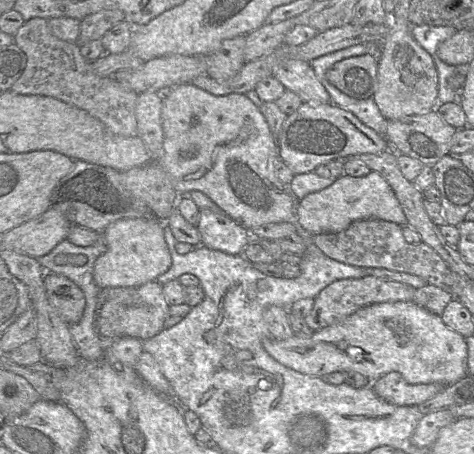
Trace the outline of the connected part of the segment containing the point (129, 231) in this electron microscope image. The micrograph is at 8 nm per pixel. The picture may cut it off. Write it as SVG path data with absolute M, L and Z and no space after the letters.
M153 215L111 223L103 233L106 251L94 263L94 281L98 288L139 287L165 273L171 267L172 258L164 228L165 222Z

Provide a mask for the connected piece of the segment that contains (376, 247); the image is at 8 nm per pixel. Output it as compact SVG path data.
M380 219L357 220L340 232L313 235L313 242L326 256L334 260L352 266L385 268L417 275L428 284L451 293L454 299L458 274L426 243L408 243L403 236L402 227Z

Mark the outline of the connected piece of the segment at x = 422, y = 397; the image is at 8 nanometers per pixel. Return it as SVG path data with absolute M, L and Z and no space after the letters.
M396 371L386 373L372 382L372 388L378 397L398 406L420 405L445 386L441 383L410 384Z

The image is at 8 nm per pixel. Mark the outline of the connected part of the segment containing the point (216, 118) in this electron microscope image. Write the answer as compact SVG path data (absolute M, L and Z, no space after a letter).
M191 83L177 85L163 94L162 99L162 128L164 133L163 149L158 163L168 174L174 189L181 196L191 191L200 191L207 195L227 216L242 224L248 230L267 223L294 222L296 199L291 194L289 186L282 184L276 176L275 160L277 158L277 144L270 131L268 123L257 107L245 94L231 93L223 96L213 95Z

